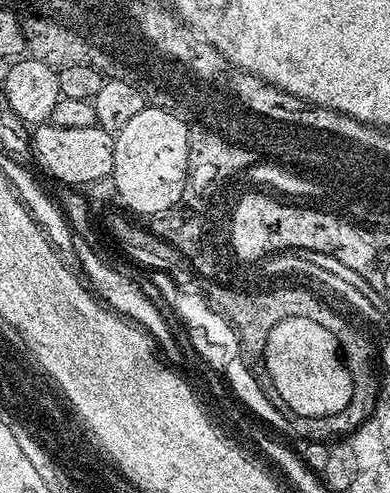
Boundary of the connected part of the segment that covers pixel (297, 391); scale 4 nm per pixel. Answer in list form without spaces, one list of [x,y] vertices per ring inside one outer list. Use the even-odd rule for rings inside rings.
[[[290,316],[278,322],[274,330],[270,330],[270,338],[266,338],[263,364],[280,395],[279,403],[289,413],[298,416],[338,414],[338,410],[350,402],[352,378],[336,336],[311,318]]]

